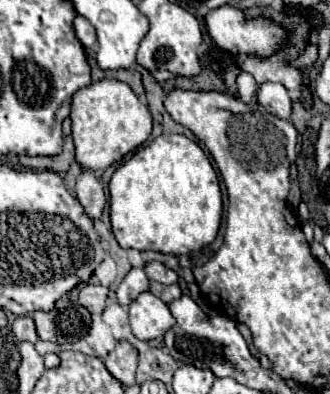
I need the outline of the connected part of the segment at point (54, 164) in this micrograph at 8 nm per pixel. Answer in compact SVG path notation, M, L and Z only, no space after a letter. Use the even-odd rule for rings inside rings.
M65 137L65 147L63 153L53 155L53 157L29 157L29 155L21 155L19 163L23 167L29 169L47 169L47 171L55 171L55 173L65 173L69 169L69 165L75 159L75 149L73 149L73 139Z

